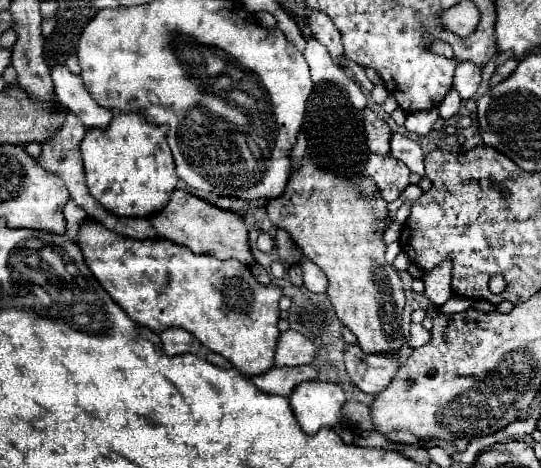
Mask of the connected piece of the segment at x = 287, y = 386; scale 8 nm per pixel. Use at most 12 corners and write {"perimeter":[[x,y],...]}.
{"perimeter":[[272,367],[250,377],[264,393],[288,397],[298,383],[316,377],[316,369]]}

